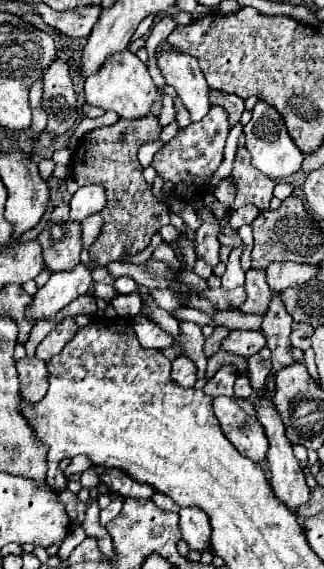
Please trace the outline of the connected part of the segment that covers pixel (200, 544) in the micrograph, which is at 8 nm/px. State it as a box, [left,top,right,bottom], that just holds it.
[181,508,211,552]

